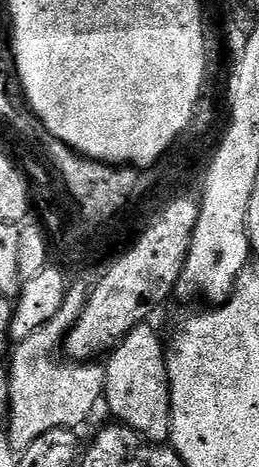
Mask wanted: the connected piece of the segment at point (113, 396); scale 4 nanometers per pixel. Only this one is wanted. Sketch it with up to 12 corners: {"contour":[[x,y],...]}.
{"contour":[[150,323],[106,359],[103,402],[146,441],[171,435],[166,345]]}

